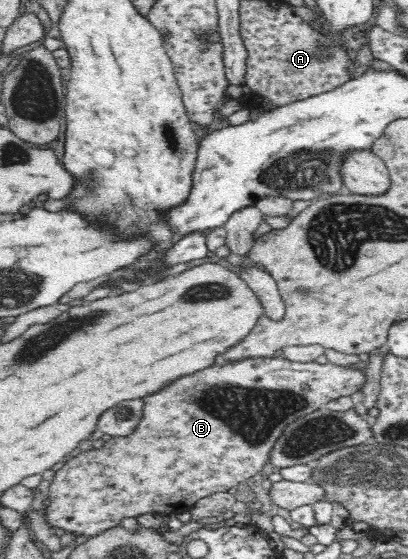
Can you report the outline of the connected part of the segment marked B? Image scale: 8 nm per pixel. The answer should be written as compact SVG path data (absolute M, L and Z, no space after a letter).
M284 356L245 357L239 360L226 360L224 365L212 363L212 365L204 367L200 371L196 371L196 373L182 375L176 381L166 383L164 389L158 389L156 393L150 393L148 397L142 399L144 405L140 421L137 421L137 426L130 435L126 435L126 437L112 437L100 448L82 450L78 455L62 463L50 481L43 518L55 529L62 529L66 533L84 535L92 539L94 536L108 531L108 529L120 526L120 522L122 519L126 519L126 517L134 517L136 519L146 515L146 513L161 515L182 513L194 507L196 501L204 499L208 495L218 492L233 492L239 483L256 475L262 469L262 466L268 462L270 451L272 451L272 448L278 442L289 423L294 423L296 419L300 419L300 417L304 417L320 407L324 407L328 401L352 395L354 390L359 390L364 380L365 377L363 377L362 370L350 370L348 366L342 367L330 362L324 364L318 364L314 361L297 362Z

